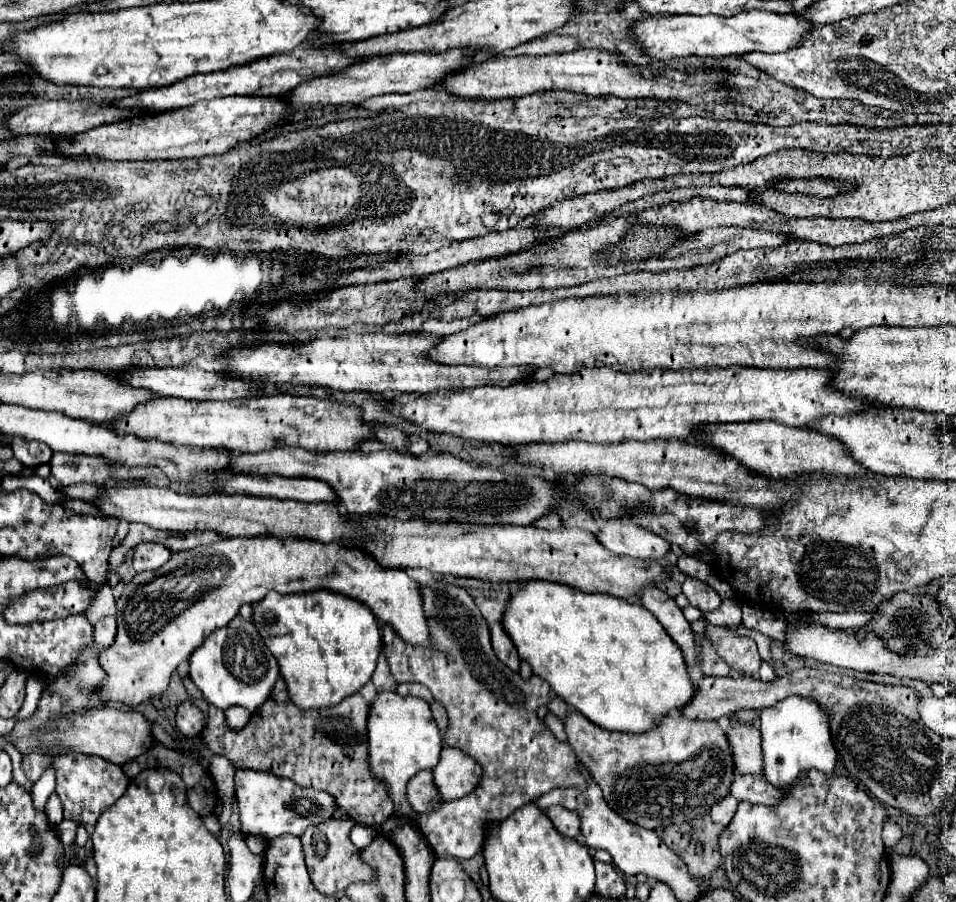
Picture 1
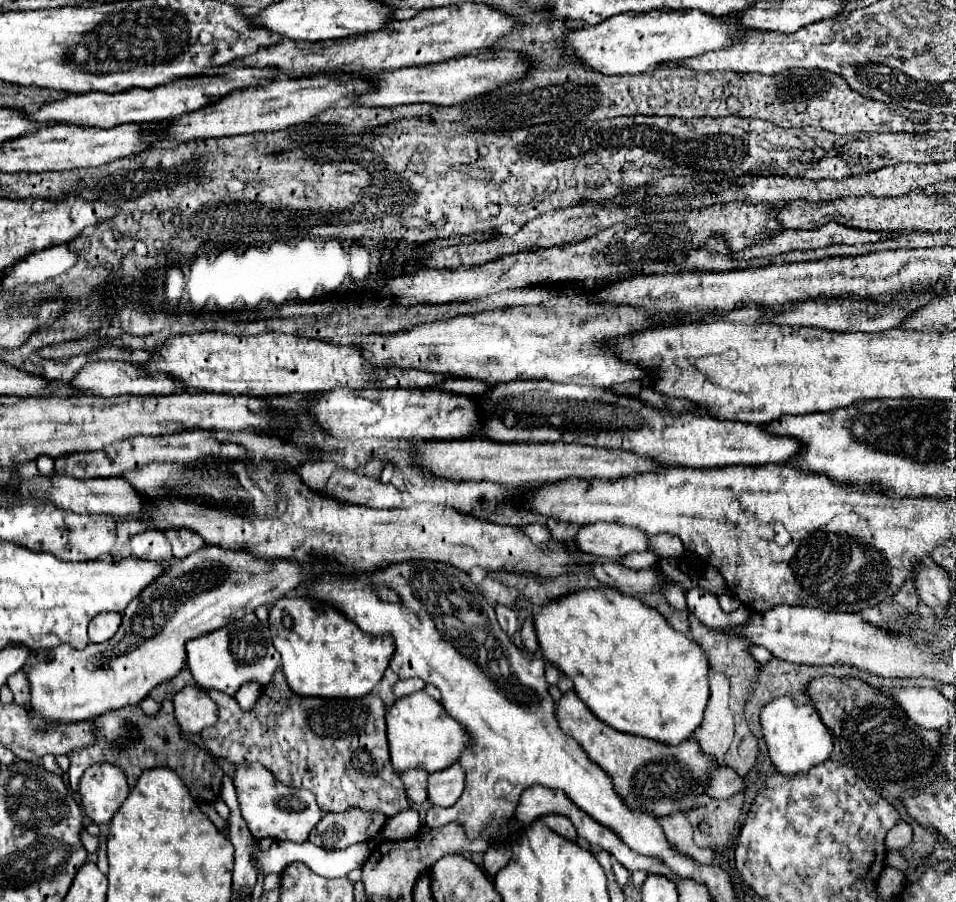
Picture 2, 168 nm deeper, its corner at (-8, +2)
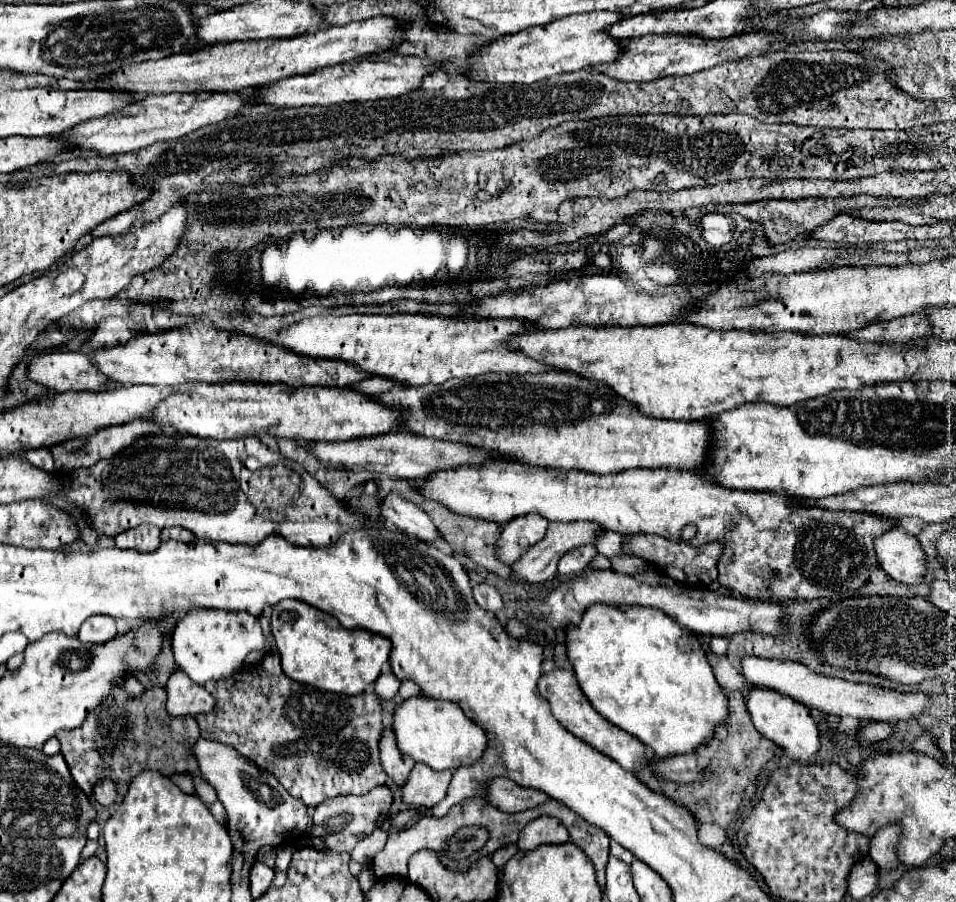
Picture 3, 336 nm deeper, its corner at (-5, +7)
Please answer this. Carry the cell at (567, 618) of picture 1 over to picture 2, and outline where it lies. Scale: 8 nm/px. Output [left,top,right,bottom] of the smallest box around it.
[534,589,710,745]

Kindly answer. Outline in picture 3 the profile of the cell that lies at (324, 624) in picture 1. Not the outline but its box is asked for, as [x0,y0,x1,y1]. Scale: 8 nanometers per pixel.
[271,600,392,696]

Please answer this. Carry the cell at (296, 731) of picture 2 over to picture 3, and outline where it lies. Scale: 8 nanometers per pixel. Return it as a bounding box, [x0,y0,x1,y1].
[197,650,387,806]

